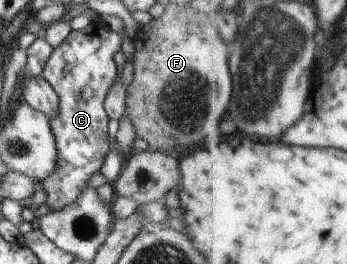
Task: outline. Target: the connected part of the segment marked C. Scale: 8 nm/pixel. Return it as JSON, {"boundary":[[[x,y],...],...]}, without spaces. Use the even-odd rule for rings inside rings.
{"boundary":[[[101,22],[92,23],[81,30],[71,30],[64,42],[51,50],[50,57],[42,70],[41,78],[54,90],[59,101],[57,117],[49,120],[49,128],[56,148],[56,167],[54,173],[40,182],[40,187],[47,194],[44,203],[52,208],[49,212],[59,211],[64,206],[75,202],[81,192],[88,187],[85,184],[90,175],[100,169],[108,152],[107,123],[109,120],[104,113],[103,103],[108,90],[118,78],[113,56],[120,51],[122,36],[119,35],[122,34],[112,32],[108,25]]]}

